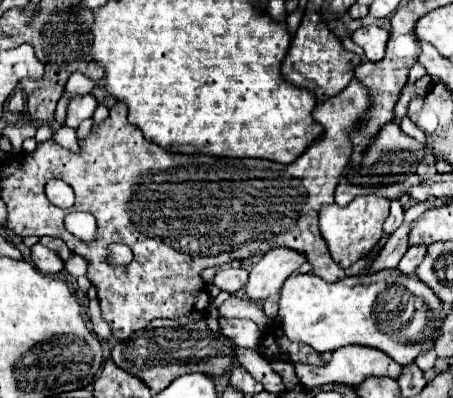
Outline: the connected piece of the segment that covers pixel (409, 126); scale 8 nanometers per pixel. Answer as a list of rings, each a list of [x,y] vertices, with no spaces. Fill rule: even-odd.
[[[407,116],[403,117],[400,127],[403,132],[405,132],[408,136],[420,140],[422,143],[424,143],[424,139],[426,139],[423,131],[421,131],[414,123],[412,123],[411,120],[407,120]]]

